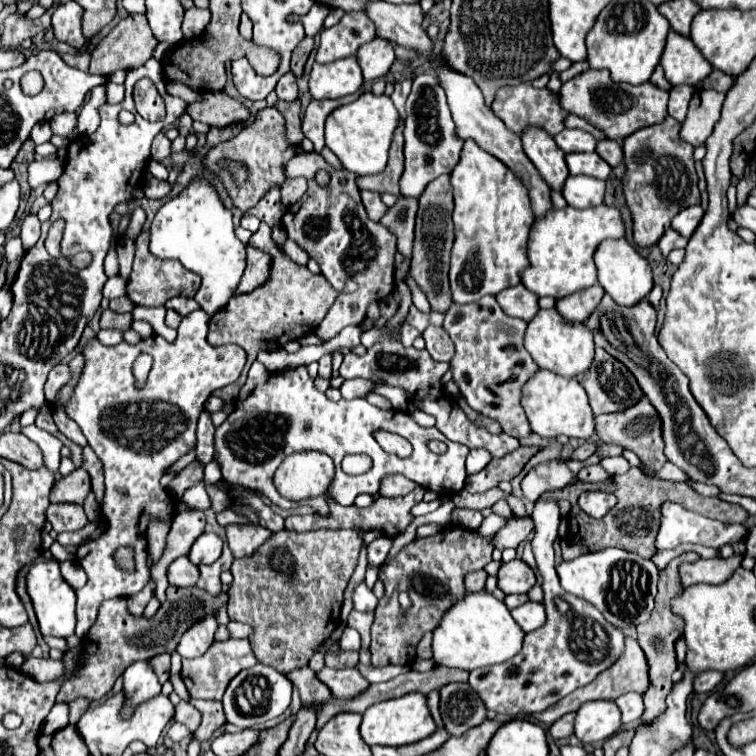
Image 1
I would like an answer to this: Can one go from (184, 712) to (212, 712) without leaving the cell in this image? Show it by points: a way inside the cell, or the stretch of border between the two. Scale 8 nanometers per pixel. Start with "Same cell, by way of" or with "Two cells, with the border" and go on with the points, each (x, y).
Two cells, with the border (189, 701), (200, 711), (200, 714), (202, 715), (202, 721), (199, 725), (199, 728), (197, 729), (197, 731), (195, 731), (195, 733), (192, 734)

